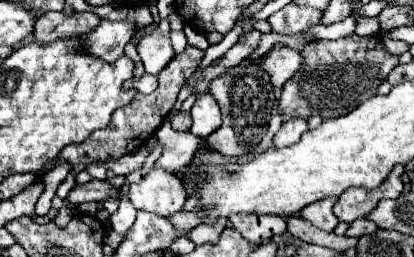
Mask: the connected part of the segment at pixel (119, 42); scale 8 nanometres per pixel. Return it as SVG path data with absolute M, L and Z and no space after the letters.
M101 21L95 31L81 35L81 49L89 55L95 55L107 63L115 63L121 51L133 37L135 25L129 21Z

